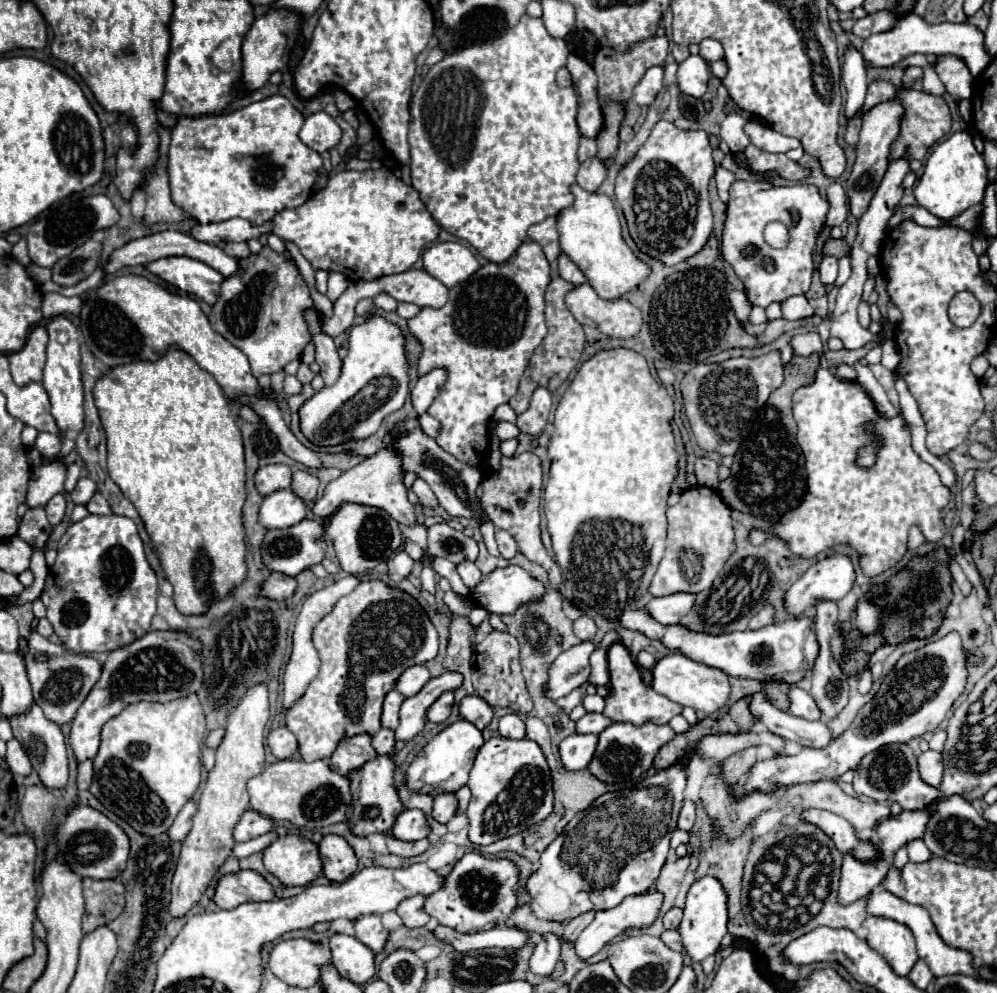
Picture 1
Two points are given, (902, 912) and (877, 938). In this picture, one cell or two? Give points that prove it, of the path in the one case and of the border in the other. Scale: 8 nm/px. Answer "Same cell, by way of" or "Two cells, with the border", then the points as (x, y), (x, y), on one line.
Two cells, with the border (869, 916), (887, 917), (888, 919), (893, 919), (894, 921), (898, 921), (898, 923), (903, 923), (904, 925), (907, 925), (914, 934), (919, 958)

